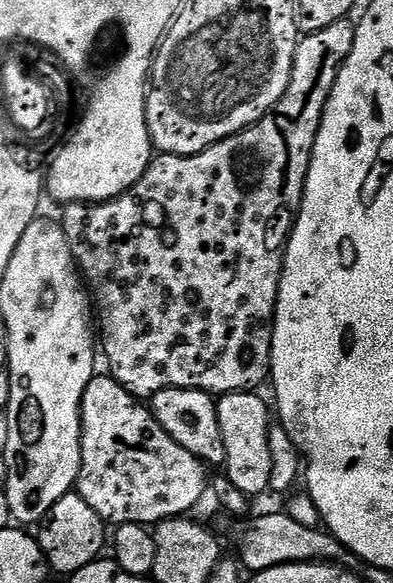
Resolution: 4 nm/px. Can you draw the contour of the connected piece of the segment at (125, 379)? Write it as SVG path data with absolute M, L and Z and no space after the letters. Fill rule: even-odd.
M349 19L331 23L331 27L323 27L323 31L304 34L297 42L291 83L287 83L287 91L266 117L256 121L236 137L228 137L207 147L202 153L196 153L190 157L180 157L170 153L154 156L149 162L149 169L143 175L143 179L139 179L139 183L135 183L123 196L116 197L113 201L102 201L94 205L69 203L62 208L65 210L59 214L61 230L63 235L67 235L71 255L77 262L78 270L87 282L88 292L95 302L95 317L99 322L99 345L103 350L104 360L105 357L109 360L108 372L133 397L152 399L164 389L202 389L205 393L220 395L253 391L261 387L257 385L263 384L264 381L266 384L271 373L269 360L273 350L273 318L277 316L277 292L281 286L281 267L285 263L285 247L289 234L293 231L297 211L301 208L301 196L305 194L309 160L313 154L323 111L327 107L327 99L335 87L335 79L347 55L351 55L351 47L354 43L355 25Z

